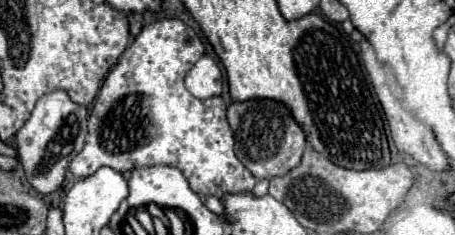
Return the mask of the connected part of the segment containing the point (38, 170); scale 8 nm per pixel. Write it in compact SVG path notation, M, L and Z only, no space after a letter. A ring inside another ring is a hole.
M62 89L46 93L38 99L34 111L26 119L26 123L20 127L20 131L16 133L18 155L24 165L26 179L38 193L46 195L62 185L64 173L66 173L70 161L84 147L86 121L88 121L88 107L74 103L68 97L68 93ZM64 149L68 149L68 151L64 153Z

